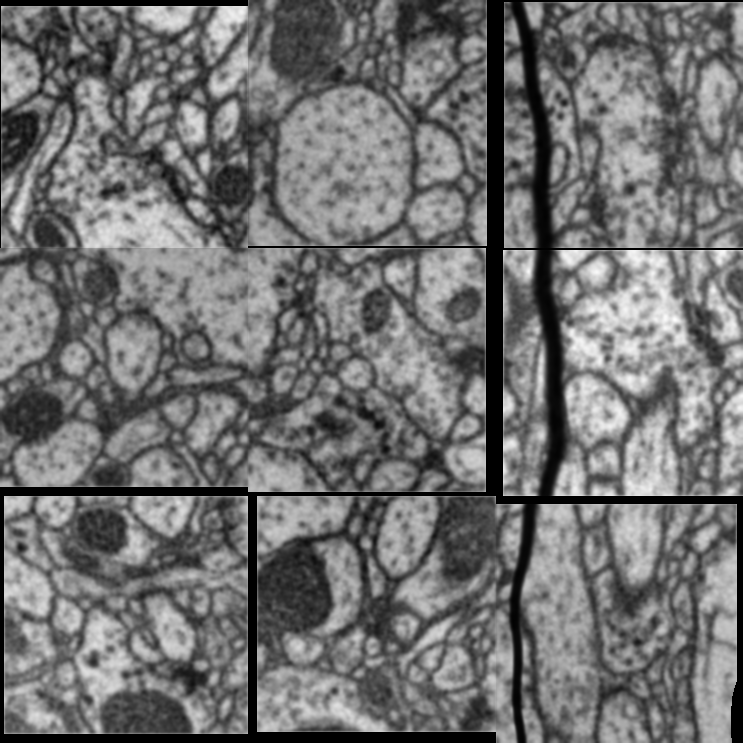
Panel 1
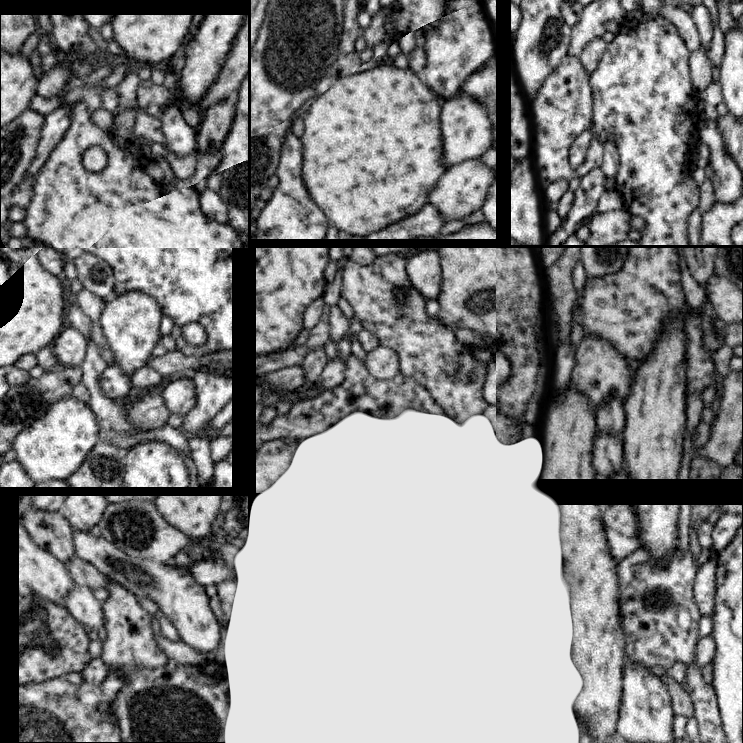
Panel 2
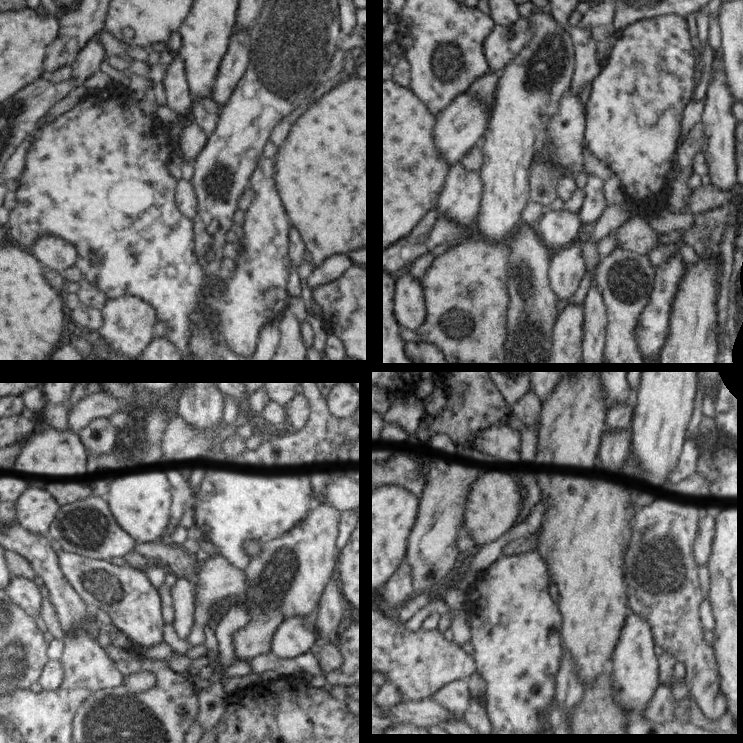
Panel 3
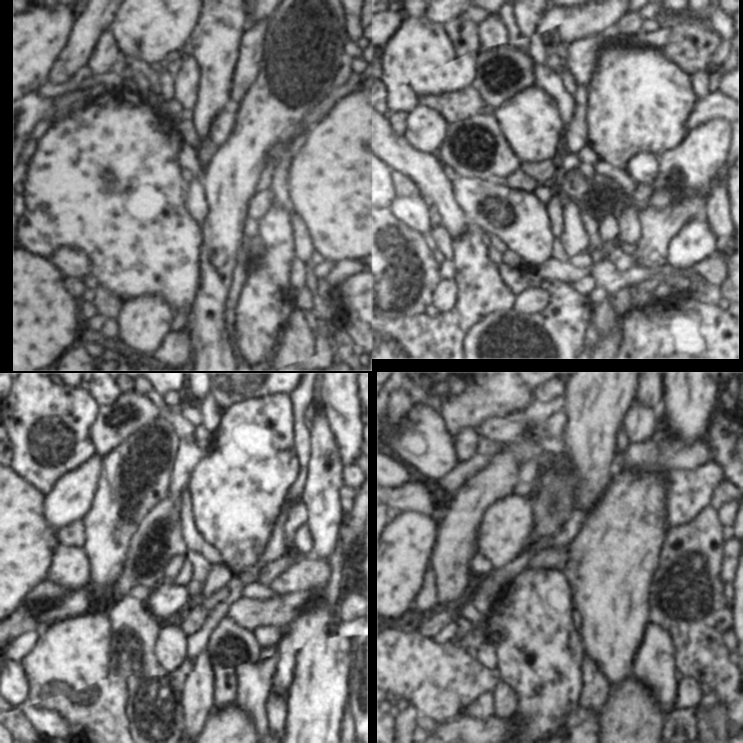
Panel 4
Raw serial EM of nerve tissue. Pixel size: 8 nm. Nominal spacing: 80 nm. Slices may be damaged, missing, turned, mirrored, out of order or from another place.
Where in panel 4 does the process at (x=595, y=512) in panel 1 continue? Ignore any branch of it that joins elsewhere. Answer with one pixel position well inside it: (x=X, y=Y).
(x=640, y=422)

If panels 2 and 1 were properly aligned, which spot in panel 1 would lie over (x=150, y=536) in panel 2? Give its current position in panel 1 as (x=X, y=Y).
(x=124, y=538)

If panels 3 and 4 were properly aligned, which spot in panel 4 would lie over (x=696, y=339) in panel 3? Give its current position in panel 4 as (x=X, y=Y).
(x=322, y=703)

